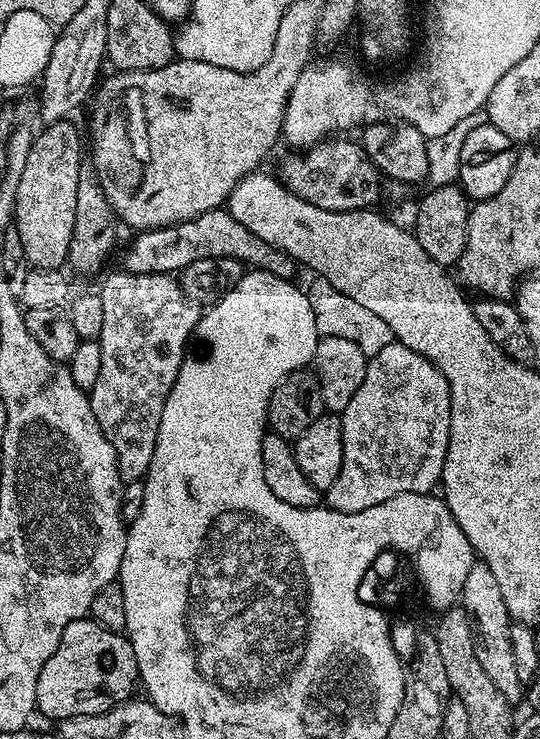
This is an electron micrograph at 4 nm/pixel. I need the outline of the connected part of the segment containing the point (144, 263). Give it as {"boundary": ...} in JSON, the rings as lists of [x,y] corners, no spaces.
{"boundary":[[[224,206],[206,210],[206,214],[198,214],[198,218],[190,218],[186,222],[140,230],[133,236],[136,237],[129,242],[124,252],[122,268],[134,274],[180,274],[192,262],[220,258],[236,259],[249,269],[269,272],[280,280],[292,280],[298,271],[298,265],[290,254],[270,246],[270,242],[258,238],[258,234],[246,230],[246,226],[233,218]]]}

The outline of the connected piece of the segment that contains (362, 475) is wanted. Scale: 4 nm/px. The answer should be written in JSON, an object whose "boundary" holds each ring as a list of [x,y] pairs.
{"boundary":[[[395,340],[382,349],[378,354],[369,357],[366,368],[366,375],[359,386],[357,393],[350,398],[350,403],[346,410],[341,412],[341,424],[343,426],[343,458],[342,468],[338,472],[338,477],[334,480],[334,485],[328,488],[324,494],[324,500],[327,507],[338,513],[360,513],[362,510],[369,509],[370,506],[376,506],[388,498],[396,497],[402,493],[429,493],[433,491],[435,485],[441,481],[441,472],[445,468],[446,450],[449,448],[450,436],[450,392],[449,383],[436,367],[428,359],[422,358],[409,347],[402,346]]]}

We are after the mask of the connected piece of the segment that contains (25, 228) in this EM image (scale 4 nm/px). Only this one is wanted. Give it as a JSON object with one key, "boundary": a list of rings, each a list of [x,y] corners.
{"boundary":[[[71,119],[54,122],[33,139],[18,178],[14,227],[32,268],[63,269],[68,258],[82,167],[80,132],[72,123]]]}

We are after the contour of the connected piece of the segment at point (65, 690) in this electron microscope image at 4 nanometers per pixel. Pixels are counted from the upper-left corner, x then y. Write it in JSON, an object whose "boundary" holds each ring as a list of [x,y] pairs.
{"boundary":[[[91,618],[75,620],[66,626],[66,630],[62,630],[60,641],[58,642],[58,650],[54,650],[54,654],[50,654],[50,658],[46,662],[46,666],[42,666],[42,674],[38,674],[38,690],[36,691],[36,707],[39,715],[49,716],[53,722],[69,720],[75,716],[97,716],[103,712],[108,712],[111,708],[115,708],[118,702],[123,702],[133,695],[132,687],[137,687],[138,684],[138,669],[136,659],[134,658],[134,650],[132,643],[127,638],[127,635],[111,632],[106,630],[102,625],[96,623]]]}

